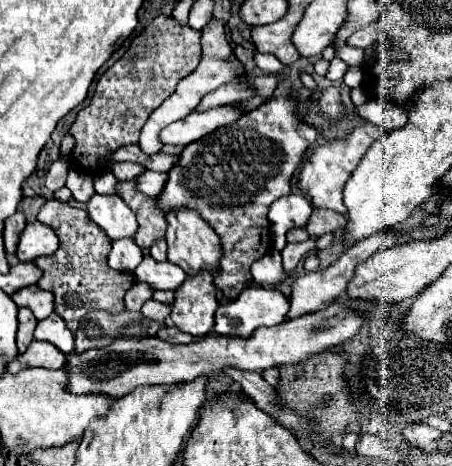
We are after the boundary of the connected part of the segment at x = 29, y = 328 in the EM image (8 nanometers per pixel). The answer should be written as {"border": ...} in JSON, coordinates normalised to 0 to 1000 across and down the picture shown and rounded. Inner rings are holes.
{"border":[[[44,661],[40,665],[40,721],[35,721],[35,738],[40,738],[40,755],[44,760],[75,730],[80,695],[84,695],[84,687],[71,678],[71,665],[62,665],[62,661]]]}

